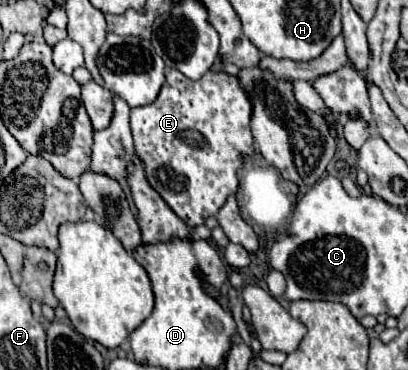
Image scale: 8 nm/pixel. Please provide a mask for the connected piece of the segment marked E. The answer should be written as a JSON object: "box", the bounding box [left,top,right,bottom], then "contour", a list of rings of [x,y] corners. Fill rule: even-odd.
{"box":[131,69,253,227],"contour":[[[171,69],[157,99],[149,105],[131,109],[135,151],[145,163],[147,181],[189,227],[203,225],[205,219],[215,215],[223,207],[227,197],[237,191],[237,169],[241,167],[243,155],[251,155],[253,151],[249,119],[251,103],[239,87],[237,77],[215,71],[207,71],[199,81],[191,81],[181,71]]]}

